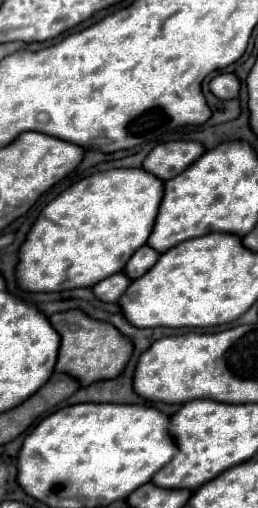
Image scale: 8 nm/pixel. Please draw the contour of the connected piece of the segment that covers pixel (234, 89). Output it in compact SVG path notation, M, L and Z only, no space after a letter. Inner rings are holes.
M221 73L211 81L211 93L219 99L237 99L241 91L241 83L233 73Z

